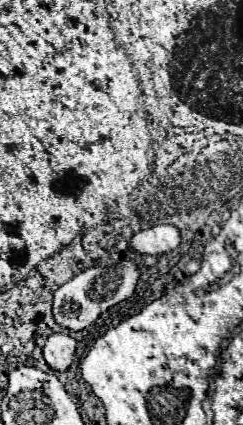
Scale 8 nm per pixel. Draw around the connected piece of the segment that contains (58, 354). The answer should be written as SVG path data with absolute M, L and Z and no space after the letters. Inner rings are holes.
M62 331L52 333L46 339L46 345L42 351L44 351L44 359L50 369L66 371L74 359L74 353L76 353L76 339Z

